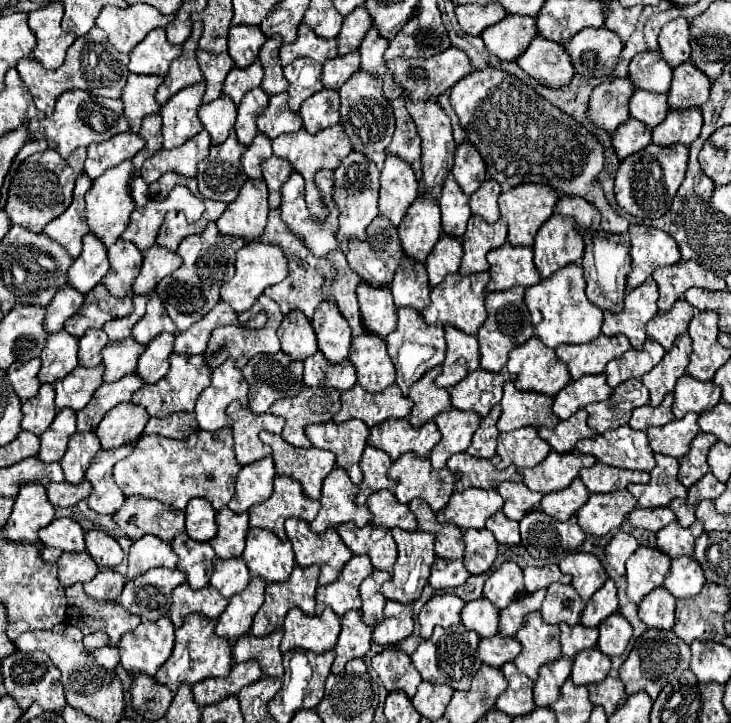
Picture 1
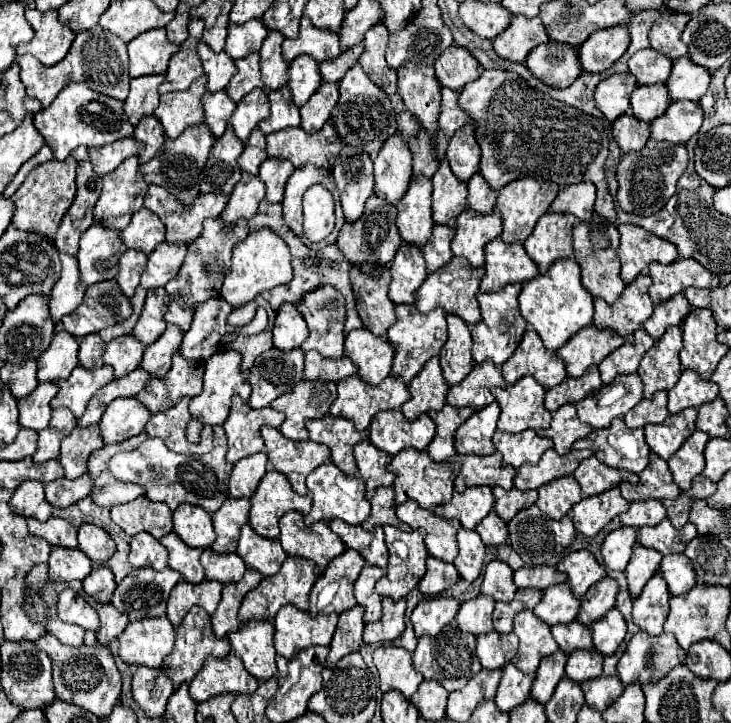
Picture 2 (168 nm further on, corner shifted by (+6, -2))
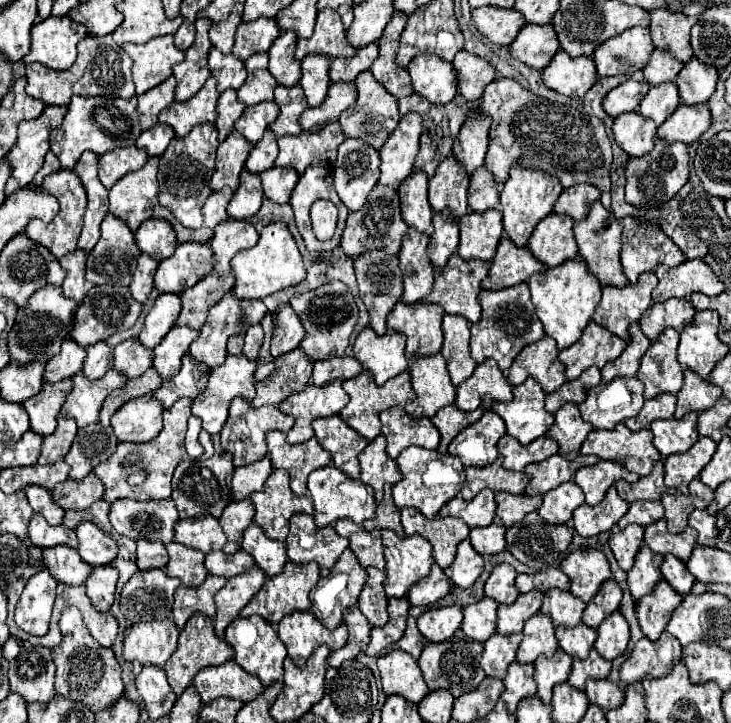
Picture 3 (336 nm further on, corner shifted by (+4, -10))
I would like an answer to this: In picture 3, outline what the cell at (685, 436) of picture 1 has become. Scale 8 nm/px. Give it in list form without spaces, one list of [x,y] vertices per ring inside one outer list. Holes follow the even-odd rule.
[[[690,412],[680,420],[676,420],[676,418],[656,420],[650,426],[654,432],[654,446],[662,454],[662,460],[668,458],[670,454],[692,448],[692,444],[698,440],[696,420],[698,420],[698,414]]]

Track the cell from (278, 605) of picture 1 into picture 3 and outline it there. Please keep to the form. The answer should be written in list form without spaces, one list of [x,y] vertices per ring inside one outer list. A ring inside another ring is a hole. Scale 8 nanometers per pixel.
[[[288,562],[284,566],[282,574],[278,574],[274,578],[268,578],[264,582],[260,592],[242,608],[240,616],[248,618],[252,614],[258,614],[264,620],[268,620],[272,626],[276,626],[286,614],[290,614],[294,610],[310,610],[310,590],[318,582],[318,578],[320,578],[320,572],[318,572],[318,564],[316,562],[308,562],[308,564]]]

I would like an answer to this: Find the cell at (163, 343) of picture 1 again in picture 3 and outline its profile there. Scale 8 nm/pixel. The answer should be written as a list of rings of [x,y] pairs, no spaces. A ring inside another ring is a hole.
[[[174,326],[166,338],[154,348],[154,368],[166,380],[180,370],[182,356],[188,352],[188,346],[198,338],[196,330]]]

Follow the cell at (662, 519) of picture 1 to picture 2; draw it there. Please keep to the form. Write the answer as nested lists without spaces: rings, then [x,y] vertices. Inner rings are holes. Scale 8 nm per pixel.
[[[646,500],[646,502],[632,502],[630,510],[620,514],[620,522],[624,526],[642,528],[642,526],[656,526],[660,520],[666,518],[666,510],[662,502],[658,500]]]

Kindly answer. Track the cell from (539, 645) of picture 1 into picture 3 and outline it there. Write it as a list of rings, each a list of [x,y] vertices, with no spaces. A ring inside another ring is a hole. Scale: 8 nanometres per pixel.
[[[534,614],[524,630],[524,640],[520,642],[518,646],[518,652],[516,652],[516,660],[520,664],[532,664],[540,654],[554,654],[556,646],[558,646],[558,640],[554,636],[554,626],[550,622],[550,614]]]

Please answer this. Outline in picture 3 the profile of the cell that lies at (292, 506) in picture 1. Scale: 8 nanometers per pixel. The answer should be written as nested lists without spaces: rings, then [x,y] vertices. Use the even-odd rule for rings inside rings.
[[[274,470],[260,492],[254,492],[252,502],[256,506],[256,524],[268,538],[286,540],[288,520],[296,512],[312,514],[314,506],[308,496],[296,496],[288,486],[286,470]]]

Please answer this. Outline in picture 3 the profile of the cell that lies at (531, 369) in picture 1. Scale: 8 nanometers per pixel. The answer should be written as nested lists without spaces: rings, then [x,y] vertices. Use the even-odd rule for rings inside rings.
[[[546,336],[534,344],[528,344],[512,362],[508,368],[508,382],[512,386],[522,384],[528,376],[532,376],[536,382],[540,382],[542,390],[554,392],[560,388],[566,378],[564,378],[564,366],[558,360],[558,348],[556,342]]]

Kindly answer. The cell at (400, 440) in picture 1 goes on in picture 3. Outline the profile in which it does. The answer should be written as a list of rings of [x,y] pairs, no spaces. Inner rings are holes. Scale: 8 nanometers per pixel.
[[[402,406],[388,408],[380,412],[382,434],[388,440],[388,456],[398,458],[398,454],[408,446],[422,446],[428,450],[436,450],[440,442],[440,432],[432,426],[428,418],[412,418],[406,416]]]

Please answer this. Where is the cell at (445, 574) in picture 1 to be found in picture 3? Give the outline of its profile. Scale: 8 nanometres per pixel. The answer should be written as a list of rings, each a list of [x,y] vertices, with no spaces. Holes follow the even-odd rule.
[[[432,564],[430,574],[426,578],[420,578],[420,582],[408,590],[408,600],[412,606],[430,606],[444,598],[450,592],[450,588],[452,584],[442,574],[440,566]]]

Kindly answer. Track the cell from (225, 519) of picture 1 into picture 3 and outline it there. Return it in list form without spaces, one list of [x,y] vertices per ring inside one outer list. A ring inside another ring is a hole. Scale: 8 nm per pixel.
[[[250,498],[230,502],[230,506],[226,506],[224,514],[220,516],[220,526],[226,534],[226,544],[222,550],[226,554],[234,554],[240,548],[242,532],[246,526],[252,524],[252,518],[254,518],[254,504]]]

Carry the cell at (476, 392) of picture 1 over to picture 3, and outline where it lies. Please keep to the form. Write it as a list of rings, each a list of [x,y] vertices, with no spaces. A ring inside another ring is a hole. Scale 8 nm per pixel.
[[[486,360],[476,366],[472,376],[456,388],[456,406],[464,412],[484,406],[490,410],[492,402],[508,402],[512,398],[512,386],[508,384],[504,372],[494,360]]]

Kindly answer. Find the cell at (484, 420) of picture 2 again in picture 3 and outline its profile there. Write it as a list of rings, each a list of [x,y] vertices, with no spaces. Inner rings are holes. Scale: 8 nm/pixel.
[[[486,410],[484,416],[464,428],[448,446],[448,454],[458,456],[464,466],[488,466],[498,458],[496,442],[506,434],[506,424],[498,414]]]

